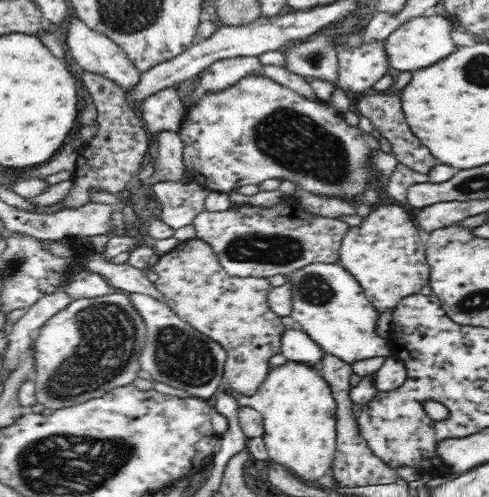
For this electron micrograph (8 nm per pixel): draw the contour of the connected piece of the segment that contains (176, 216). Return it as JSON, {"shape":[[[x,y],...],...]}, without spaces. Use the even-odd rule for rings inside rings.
{"shape":[[[164,180],[154,184],[153,189],[160,201],[157,215],[174,230],[192,224],[194,216],[206,210],[204,200],[211,192],[195,180],[184,184]]]}

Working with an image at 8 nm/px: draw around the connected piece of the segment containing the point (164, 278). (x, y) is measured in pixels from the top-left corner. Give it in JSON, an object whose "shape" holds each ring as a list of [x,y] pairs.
{"shape":[[[200,239],[179,242],[174,250],[167,252],[160,260],[149,267],[158,275],[154,283],[164,298],[164,304],[170,307],[182,321],[208,338],[216,341],[226,351],[224,365],[224,383],[234,393],[244,396],[256,394],[268,372],[270,358],[281,353],[281,341],[287,330],[281,317],[274,313],[268,305],[268,295],[273,287],[266,278],[240,278],[229,276],[221,266],[212,245]]]}

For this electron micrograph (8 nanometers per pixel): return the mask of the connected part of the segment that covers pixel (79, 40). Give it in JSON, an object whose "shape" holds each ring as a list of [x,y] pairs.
{"shape":[[[74,15],[70,20],[65,41],[67,42],[66,46],[70,49],[72,58],[84,71],[96,73],[108,80],[113,80],[126,91],[132,90],[138,84],[141,72],[128,59],[126,52],[110,37],[92,30]]]}

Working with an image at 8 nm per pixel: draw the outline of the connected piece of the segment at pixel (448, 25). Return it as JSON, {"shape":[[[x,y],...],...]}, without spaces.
{"shape":[[[437,14],[430,17],[414,17],[402,23],[384,41],[389,67],[400,72],[411,72],[440,62],[458,50],[452,40],[452,30],[453,22]]]}

